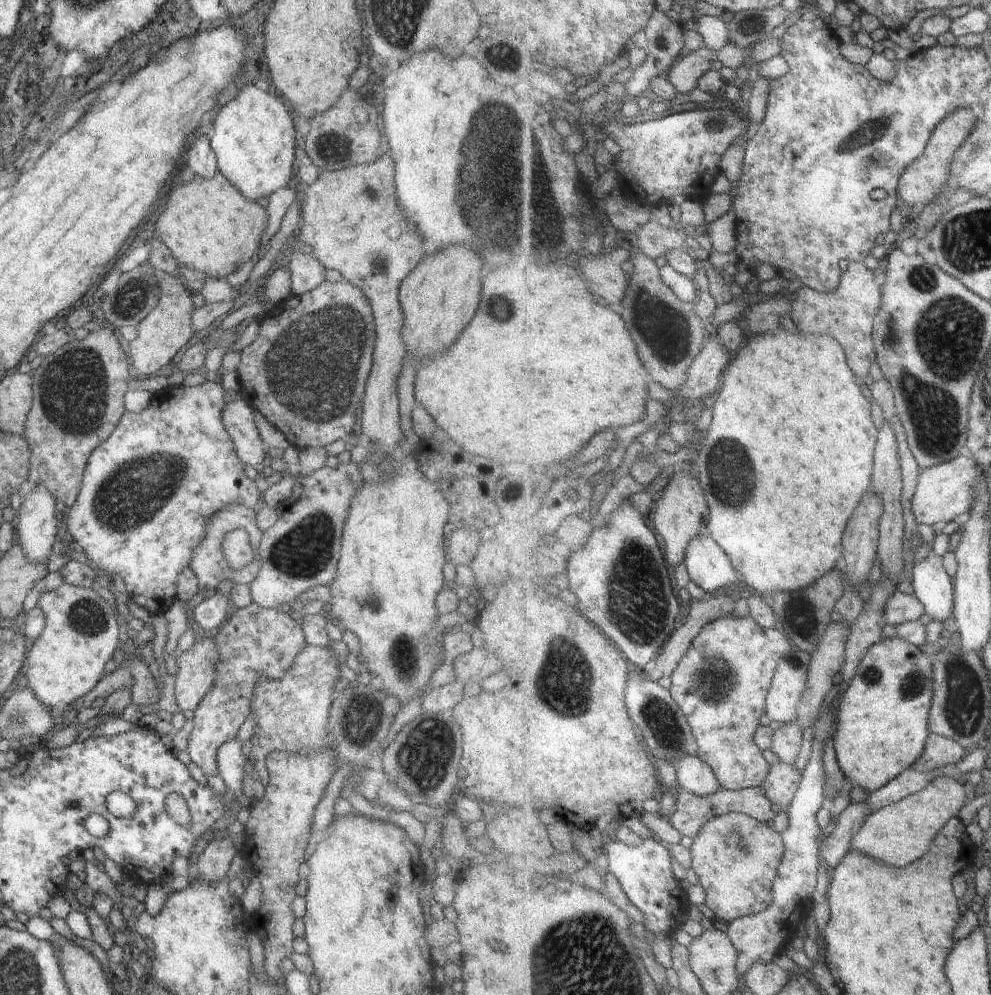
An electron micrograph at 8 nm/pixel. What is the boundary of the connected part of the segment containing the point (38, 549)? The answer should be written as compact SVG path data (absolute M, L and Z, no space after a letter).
M35 488L16 510L16 544L32 564L47 564L58 540L56 501L48 491Z

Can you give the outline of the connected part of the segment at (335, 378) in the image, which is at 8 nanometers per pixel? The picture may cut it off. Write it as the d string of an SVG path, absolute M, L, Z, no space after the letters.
M325 280L320 286L316 286L310 292L300 296L292 294L286 300L282 300L282 302L275 305L274 309L275 311L271 315L265 314L261 320L259 324L260 331L256 340L240 352L242 360L237 368L239 382L241 386L244 386L246 392L252 392L255 399L259 398L261 400L261 402L256 400L255 402L248 402L248 404L254 406L255 411L262 413L268 419L268 422L278 428L294 448L325 447L332 444L335 440L348 438L350 432L352 432L352 426L356 424L356 412L358 412L358 406L363 403L366 381L373 364L376 331L374 330L372 307L368 298L359 288L356 288L348 281L330 282Z

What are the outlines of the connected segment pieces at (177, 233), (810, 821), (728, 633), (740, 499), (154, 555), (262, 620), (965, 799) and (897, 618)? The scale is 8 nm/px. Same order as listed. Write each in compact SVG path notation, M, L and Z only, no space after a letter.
M221 172L208 180L196 175L188 184L172 190L166 208L156 222L158 236L170 248L179 265L213 279L226 279L251 260L257 253L264 228L264 207L248 200Z
M833 698L823 709L818 724L813 728L813 749L810 762L807 764L800 788L794 802L789 808L790 828L783 833L787 851L784 855L780 874L775 882L775 899L772 906L764 912L743 916L733 920L728 929L736 948L739 949L740 974L744 978L759 961L764 964L774 963L780 951L785 951L790 941L797 935L796 925L810 918L814 910L814 897L820 886L820 834L822 826L818 822L818 812L826 806L827 782L829 779L826 768L826 756L830 742L835 742L840 722L840 705L833 703Z
M729 615L706 625L671 676L672 694L684 712L688 712L688 720L696 732L696 740L700 740L699 756L712 765L725 789L739 791L762 787L771 774L773 764L766 760L763 749L756 742L756 735L762 716L767 714L767 698L776 672L779 671L782 660L788 654L791 655L793 650L794 644L780 627L766 628L751 615L741 618Z
M784 326L761 335L749 334L742 350L733 356L723 376L723 387L714 404L713 421L708 436L696 460L692 462L692 467L704 486L710 504L711 520L707 533L732 558L742 579L754 588L754 592L767 598L780 590L800 590L812 586L828 572L842 567L847 553L844 535L856 509L875 480L875 452L879 443L879 429L874 422L872 404L854 382L854 376L855 370L848 362L847 351L836 337L826 334L806 335L802 331L792 334Z
M209 376L204 383L194 387L167 386L163 391L151 395L152 401L148 404L148 408L144 408L142 412L138 413L124 412L114 432L92 451L83 474L80 492L76 497L76 502L70 507L65 526L73 540L73 546L86 554L90 564L99 574L112 577L120 575L127 588L125 598L131 598L149 614L164 614L177 599L176 580L178 580L178 574L189 566L196 544L200 544L200 540L206 536L206 524L208 524L210 516L232 504L244 505L248 509L256 508L256 504L260 500L260 491L256 487L254 479L250 479L245 474L246 465L237 455L234 442L224 428L222 412L231 394L224 390L221 384L216 384Z
M256 602L237 608L233 615L219 627L214 637L220 658L216 660L212 688L193 710L193 729L187 751L191 761L204 775L218 775L216 752L219 746L233 741L240 725L250 718L250 702L260 678L280 680L294 664L296 654L306 646L304 631L299 621L278 608L264 608Z
M939 777L922 792L867 817L862 830L856 835L853 848L872 852L874 856L880 856L880 860L888 860L888 864L900 864L900 868L916 863L929 853L940 831L950 820L958 817L973 795L966 782L952 777Z
M898 591L885 606L887 622L895 624L896 627L906 622L919 621L927 612L926 605L915 592L907 594Z

